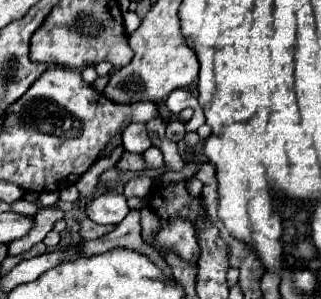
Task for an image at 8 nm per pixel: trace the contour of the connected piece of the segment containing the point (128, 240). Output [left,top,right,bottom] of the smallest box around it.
[83,208,173,278]

